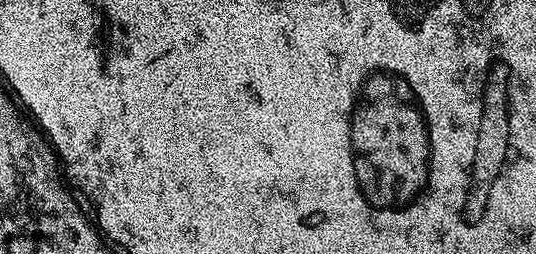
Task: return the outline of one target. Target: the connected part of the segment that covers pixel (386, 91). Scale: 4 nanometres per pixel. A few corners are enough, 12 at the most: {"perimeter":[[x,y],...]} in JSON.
{"perimeter":[[409,78],[362,86],[349,124],[370,206],[413,210],[433,126]]}

